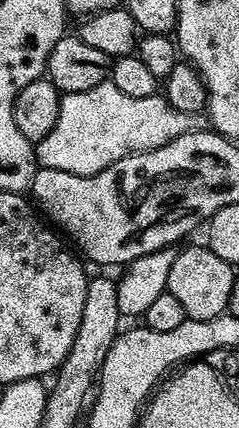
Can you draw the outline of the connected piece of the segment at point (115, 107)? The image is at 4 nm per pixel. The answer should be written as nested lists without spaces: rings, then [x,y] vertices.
[[[107,79],[100,82],[100,86],[92,86],[92,90],[67,92],[62,96],[56,126],[48,130],[44,139],[37,141],[36,160],[43,168],[64,170],[68,174],[81,176],[95,176],[100,170],[112,166],[112,162],[120,162],[120,158],[156,150],[156,146],[168,146],[172,138],[180,138],[180,134],[185,132],[205,129],[207,124],[205,115],[176,110],[176,106],[166,101],[165,95],[155,94],[148,98],[132,98],[129,94],[122,93],[110,79]]]

